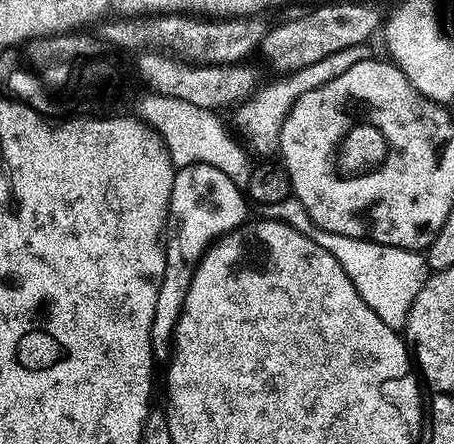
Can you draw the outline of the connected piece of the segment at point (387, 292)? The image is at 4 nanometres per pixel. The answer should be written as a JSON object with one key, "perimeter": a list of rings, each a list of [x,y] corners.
{"perimeter":[[[293,196],[288,200],[280,200],[280,204],[272,204],[268,207],[268,214],[277,222],[296,228],[296,232],[304,232],[304,236],[316,240],[320,248],[332,252],[340,268],[348,272],[348,280],[356,284],[356,292],[360,292],[364,304],[368,304],[368,308],[372,308],[372,312],[376,312],[376,316],[380,316],[380,320],[384,320],[388,328],[399,332],[405,331],[412,304],[420,296],[420,290],[424,288],[428,277],[425,253],[376,244],[369,242],[367,238],[353,238],[340,236],[336,232],[328,232],[314,223],[312,216],[304,208],[304,204],[300,204],[300,200]]]}

